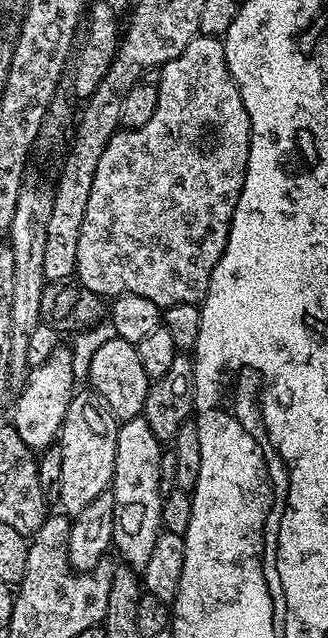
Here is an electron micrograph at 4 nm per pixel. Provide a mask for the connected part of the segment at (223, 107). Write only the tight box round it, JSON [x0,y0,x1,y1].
[76,34,254,309]

